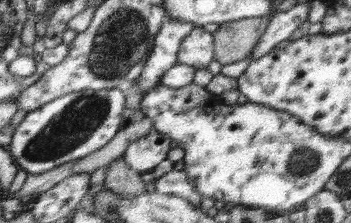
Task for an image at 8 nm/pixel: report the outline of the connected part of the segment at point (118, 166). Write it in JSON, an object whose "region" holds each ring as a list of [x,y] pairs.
{"region":[[[116,158],[107,165],[104,186],[114,190],[114,194],[118,194],[122,198],[124,196],[132,198],[132,196],[138,196],[142,192],[146,192],[141,173],[130,168],[123,158]]]}

